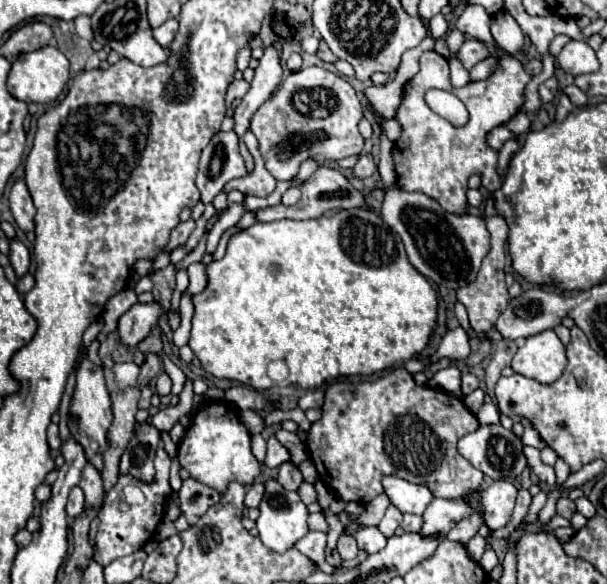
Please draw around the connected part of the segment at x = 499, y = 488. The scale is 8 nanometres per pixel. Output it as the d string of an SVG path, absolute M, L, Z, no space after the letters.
M508 480L490 482L480 492L480 508L484 512L484 522L490 530L498 530L508 524L516 500L516 486Z

